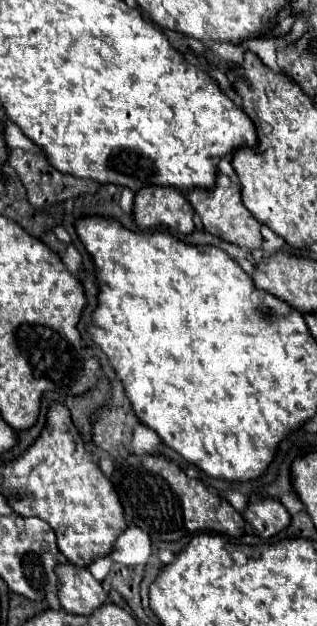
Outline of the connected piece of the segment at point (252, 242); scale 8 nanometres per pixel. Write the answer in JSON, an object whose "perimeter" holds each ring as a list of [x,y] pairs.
{"perimeter":[[[218,173],[216,175],[216,183],[212,189],[192,189],[188,193],[188,201],[194,207],[194,211],[200,215],[202,225],[206,231],[210,231],[212,235],[234,243],[238,247],[248,247],[250,251],[256,251],[262,247],[262,235],[260,235],[260,223],[250,215],[250,211],[244,207],[242,197],[240,197],[240,185],[238,181],[234,181],[232,177]]]}

